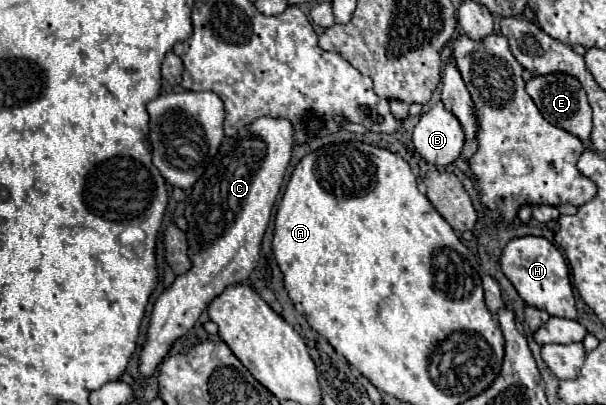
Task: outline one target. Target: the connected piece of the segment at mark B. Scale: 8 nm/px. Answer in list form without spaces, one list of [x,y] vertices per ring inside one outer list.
[[[438,102],[432,110],[420,116],[412,142],[426,164],[444,168],[460,158],[464,132],[460,122],[442,106],[442,102]]]

